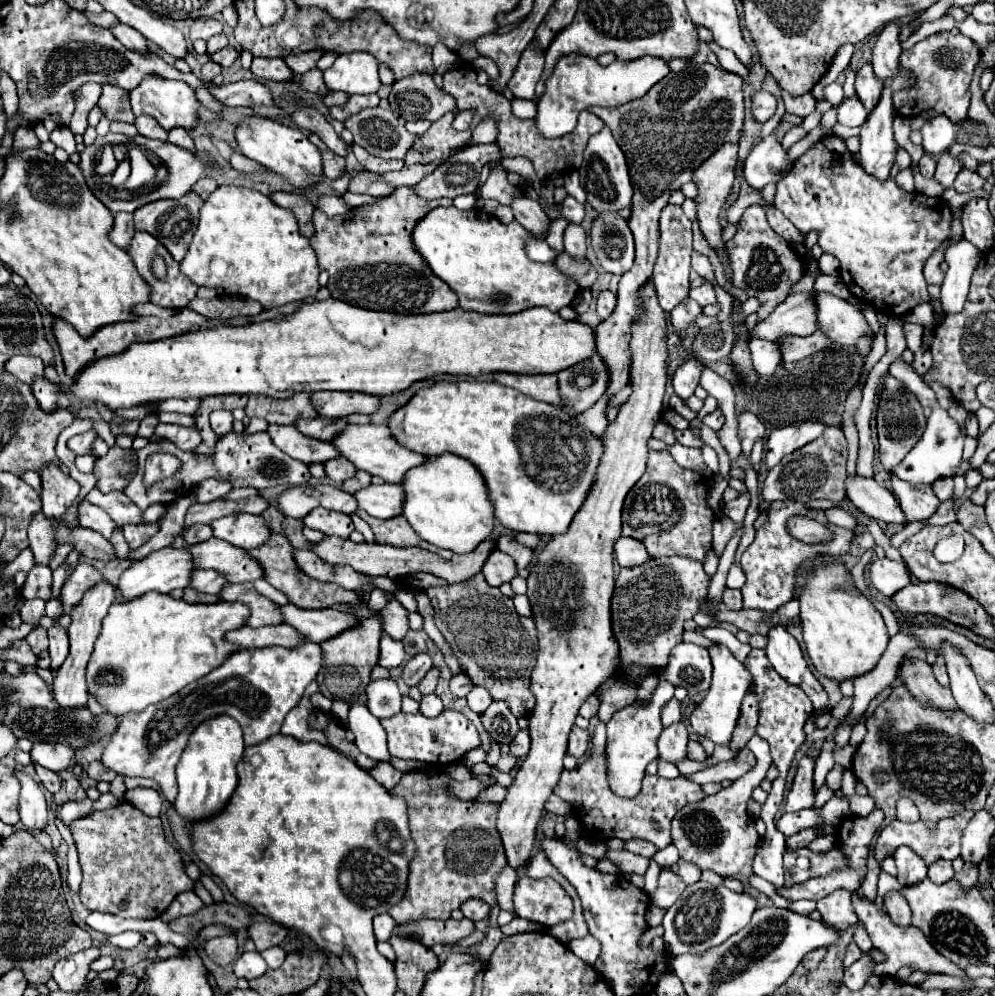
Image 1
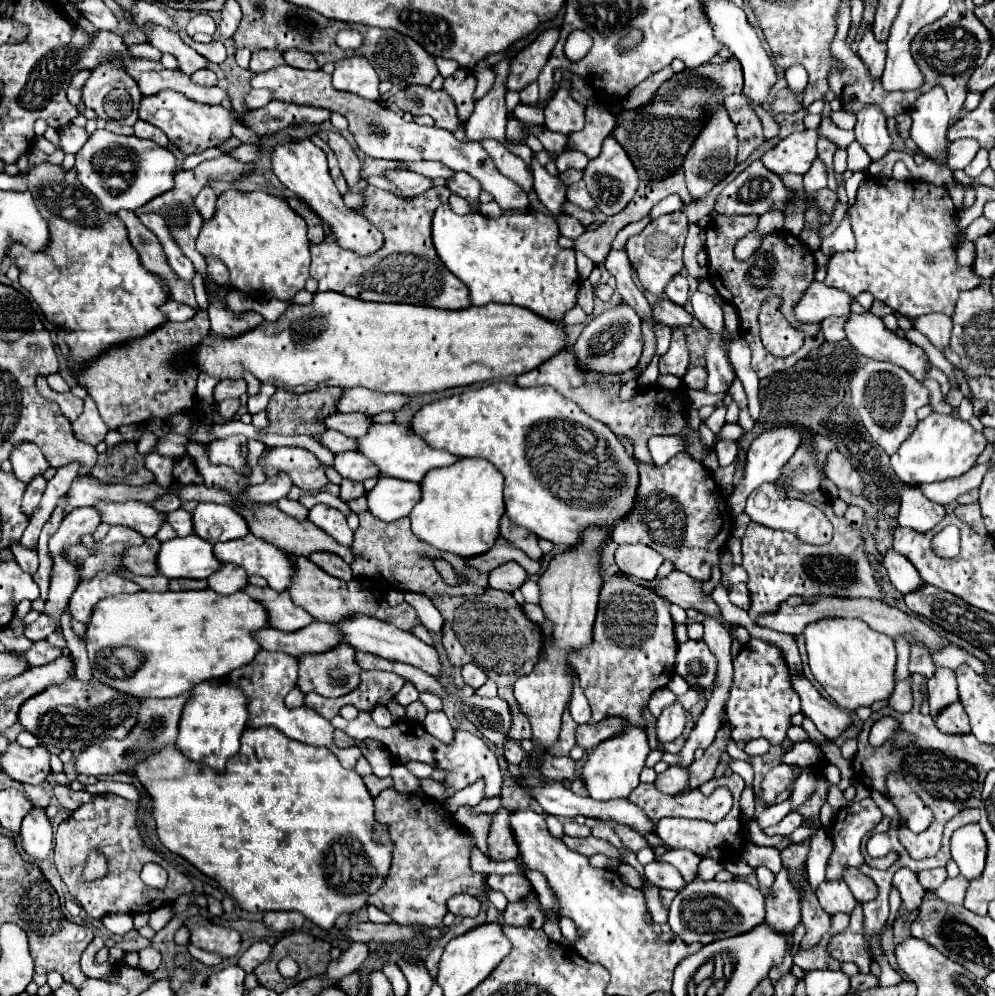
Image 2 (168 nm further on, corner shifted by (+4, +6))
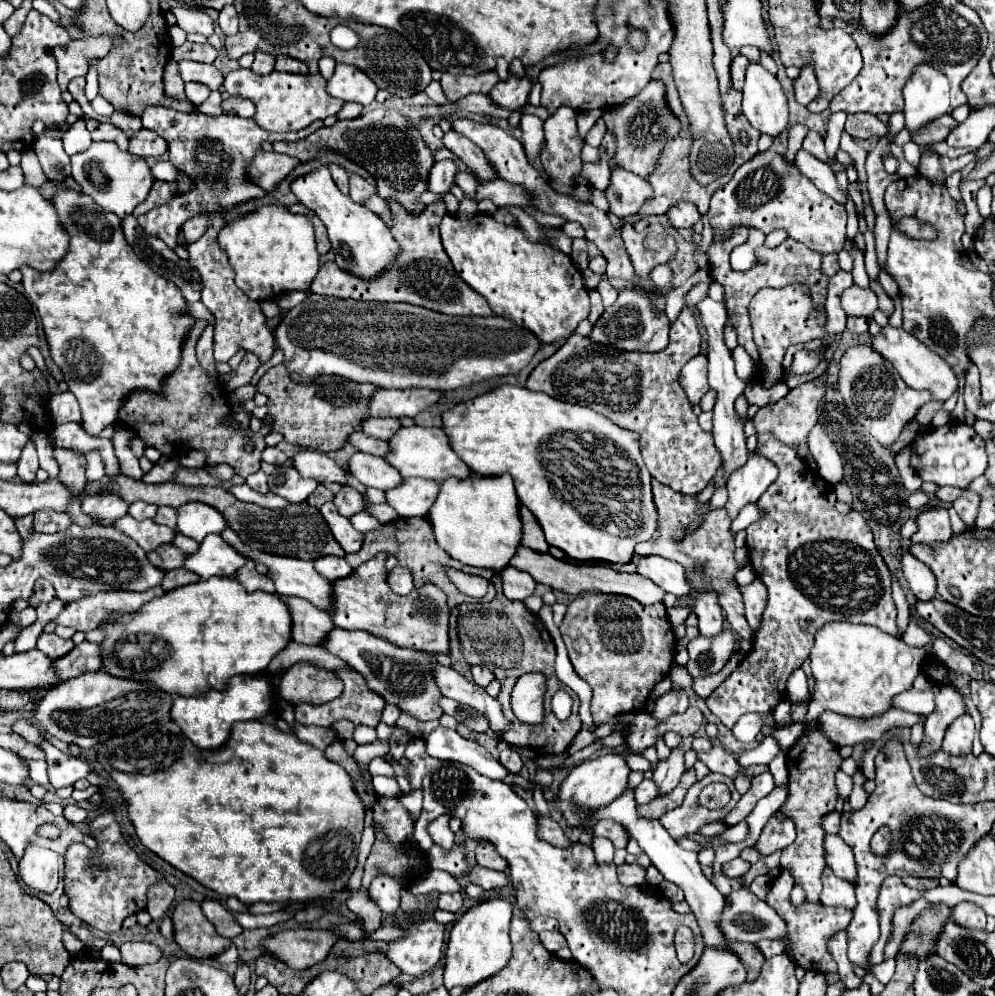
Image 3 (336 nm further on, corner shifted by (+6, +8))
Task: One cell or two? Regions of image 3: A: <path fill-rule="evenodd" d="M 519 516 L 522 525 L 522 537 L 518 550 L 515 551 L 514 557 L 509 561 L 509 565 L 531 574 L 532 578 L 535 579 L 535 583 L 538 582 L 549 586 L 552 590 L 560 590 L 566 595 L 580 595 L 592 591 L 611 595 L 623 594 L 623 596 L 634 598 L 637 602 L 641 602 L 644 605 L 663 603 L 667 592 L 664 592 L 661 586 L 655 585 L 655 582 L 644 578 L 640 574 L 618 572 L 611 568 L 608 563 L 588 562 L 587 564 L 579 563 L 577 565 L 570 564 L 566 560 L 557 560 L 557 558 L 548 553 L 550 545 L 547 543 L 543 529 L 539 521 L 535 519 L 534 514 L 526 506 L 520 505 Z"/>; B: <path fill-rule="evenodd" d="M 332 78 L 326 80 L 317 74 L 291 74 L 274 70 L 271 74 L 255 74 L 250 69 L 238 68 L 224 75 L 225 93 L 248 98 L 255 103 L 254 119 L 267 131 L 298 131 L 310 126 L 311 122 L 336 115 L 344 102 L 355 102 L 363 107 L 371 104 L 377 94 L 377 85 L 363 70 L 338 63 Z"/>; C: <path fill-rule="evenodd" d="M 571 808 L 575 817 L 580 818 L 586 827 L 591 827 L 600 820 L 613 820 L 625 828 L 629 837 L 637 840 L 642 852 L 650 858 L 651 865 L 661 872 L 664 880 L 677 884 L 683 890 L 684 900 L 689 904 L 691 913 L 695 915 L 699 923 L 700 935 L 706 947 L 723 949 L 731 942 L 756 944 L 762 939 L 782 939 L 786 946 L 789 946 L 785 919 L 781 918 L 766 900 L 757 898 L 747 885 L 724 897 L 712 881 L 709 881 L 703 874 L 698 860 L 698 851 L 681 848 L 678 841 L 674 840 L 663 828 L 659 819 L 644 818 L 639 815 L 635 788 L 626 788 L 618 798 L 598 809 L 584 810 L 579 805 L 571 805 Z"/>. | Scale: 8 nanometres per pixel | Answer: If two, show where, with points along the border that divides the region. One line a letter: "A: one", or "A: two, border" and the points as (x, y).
A: two, border (520, 545), (522, 544), (536, 551), (547, 553)
B: two, border (328, 80), (326, 90), (332, 96), (344, 101)
C: two, border (724, 897), (718, 928), (727, 943)

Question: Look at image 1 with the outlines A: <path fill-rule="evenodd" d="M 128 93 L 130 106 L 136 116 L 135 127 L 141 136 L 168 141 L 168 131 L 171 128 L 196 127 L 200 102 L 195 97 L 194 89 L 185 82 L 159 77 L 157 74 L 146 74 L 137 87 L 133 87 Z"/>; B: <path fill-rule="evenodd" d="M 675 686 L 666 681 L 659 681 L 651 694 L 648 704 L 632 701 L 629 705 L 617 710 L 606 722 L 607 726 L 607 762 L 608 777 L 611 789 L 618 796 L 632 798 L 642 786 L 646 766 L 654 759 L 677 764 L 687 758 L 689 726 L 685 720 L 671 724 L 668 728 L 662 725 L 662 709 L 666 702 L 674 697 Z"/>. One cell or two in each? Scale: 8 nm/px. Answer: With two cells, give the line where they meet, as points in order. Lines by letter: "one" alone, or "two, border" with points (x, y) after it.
A: two, border (136, 116), (143, 113), (151, 115), (167, 131)
B: two, border (663, 727), (655, 742), (658, 758)

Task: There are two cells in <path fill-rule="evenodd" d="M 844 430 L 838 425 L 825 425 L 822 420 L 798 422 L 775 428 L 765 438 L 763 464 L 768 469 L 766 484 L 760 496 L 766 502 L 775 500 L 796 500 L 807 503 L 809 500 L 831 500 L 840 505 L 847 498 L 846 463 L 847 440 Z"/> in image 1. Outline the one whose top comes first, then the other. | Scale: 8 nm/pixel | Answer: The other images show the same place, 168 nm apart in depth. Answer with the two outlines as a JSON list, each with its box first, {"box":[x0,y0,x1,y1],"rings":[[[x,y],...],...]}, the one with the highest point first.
[{"box":[763,420,825,469],"rings":[[[822,420],[792,423],[775,428],[765,438],[763,464],[766,465],[767,469],[773,468],[785,455],[799,450],[809,442],[819,438],[825,429],[825,422]]]},{"box":[760,424,848,505],"rings":[[[837,424],[826,425],[819,438],[785,455],[777,465],[768,469],[766,484],[760,494],[762,500],[771,503],[775,500],[796,500],[807,503],[809,500],[824,498],[840,505],[847,498],[846,479],[848,478],[845,469],[848,448],[843,431]]]}]

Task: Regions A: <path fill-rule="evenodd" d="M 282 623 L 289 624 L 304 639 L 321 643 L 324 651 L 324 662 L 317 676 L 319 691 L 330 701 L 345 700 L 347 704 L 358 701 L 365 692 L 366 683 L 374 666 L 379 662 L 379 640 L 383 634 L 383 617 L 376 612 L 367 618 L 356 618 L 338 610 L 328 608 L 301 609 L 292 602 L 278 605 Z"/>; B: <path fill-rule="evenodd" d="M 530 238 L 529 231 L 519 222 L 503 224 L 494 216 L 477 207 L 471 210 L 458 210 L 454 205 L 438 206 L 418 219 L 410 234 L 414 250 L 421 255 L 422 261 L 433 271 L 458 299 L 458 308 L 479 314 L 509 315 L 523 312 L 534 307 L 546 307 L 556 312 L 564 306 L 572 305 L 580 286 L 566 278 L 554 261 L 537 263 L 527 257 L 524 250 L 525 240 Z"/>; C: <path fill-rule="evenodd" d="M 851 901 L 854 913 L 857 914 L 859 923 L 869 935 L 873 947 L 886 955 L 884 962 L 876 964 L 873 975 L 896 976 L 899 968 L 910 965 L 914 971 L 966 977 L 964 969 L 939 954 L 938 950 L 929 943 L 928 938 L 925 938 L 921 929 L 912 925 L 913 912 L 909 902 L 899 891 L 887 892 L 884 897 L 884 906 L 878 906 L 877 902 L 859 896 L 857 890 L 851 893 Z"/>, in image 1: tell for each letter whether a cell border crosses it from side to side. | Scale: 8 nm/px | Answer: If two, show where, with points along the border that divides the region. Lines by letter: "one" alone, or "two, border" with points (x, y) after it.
A: two, border (358, 620), (339, 633), (321, 643)
B: one
C: two, border (885, 905), (888, 915), (894, 922), (899, 925), (911, 925)

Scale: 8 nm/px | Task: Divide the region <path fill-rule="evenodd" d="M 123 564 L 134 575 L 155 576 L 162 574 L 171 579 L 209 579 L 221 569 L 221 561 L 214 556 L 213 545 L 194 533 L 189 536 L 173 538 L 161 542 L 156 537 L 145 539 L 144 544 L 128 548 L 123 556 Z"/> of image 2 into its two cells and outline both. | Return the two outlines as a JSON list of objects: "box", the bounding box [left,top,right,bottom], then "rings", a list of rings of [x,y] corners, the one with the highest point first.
[{"box":[157,533,221,579],"rings":[[[194,533],[161,543],[157,569],[171,579],[209,579],[221,569],[221,561],[214,556],[213,545]]]},{"box":[123,537,161,576],"rings":[[[156,537],[145,539],[144,544],[128,548],[123,556],[123,564],[134,575],[155,576],[160,574],[157,569],[157,557],[161,541]]]}]

